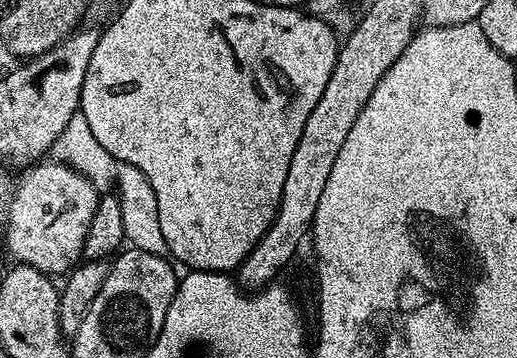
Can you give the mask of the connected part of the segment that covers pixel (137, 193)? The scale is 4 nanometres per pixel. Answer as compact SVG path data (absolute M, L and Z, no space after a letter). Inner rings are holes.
M79 111L73 116L71 123L63 127L63 135L55 139L51 153L61 164L78 169L95 189L107 191L110 190L107 188L115 185L114 190L123 209L126 242L132 248L147 251L148 254L156 257L170 256L167 239L163 239L163 231L159 228L159 203L155 203L155 191L151 191L151 183L147 183L147 175L143 175L143 171L139 171L137 167L115 159L110 152L104 150L99 139L95 139L87 119Z

